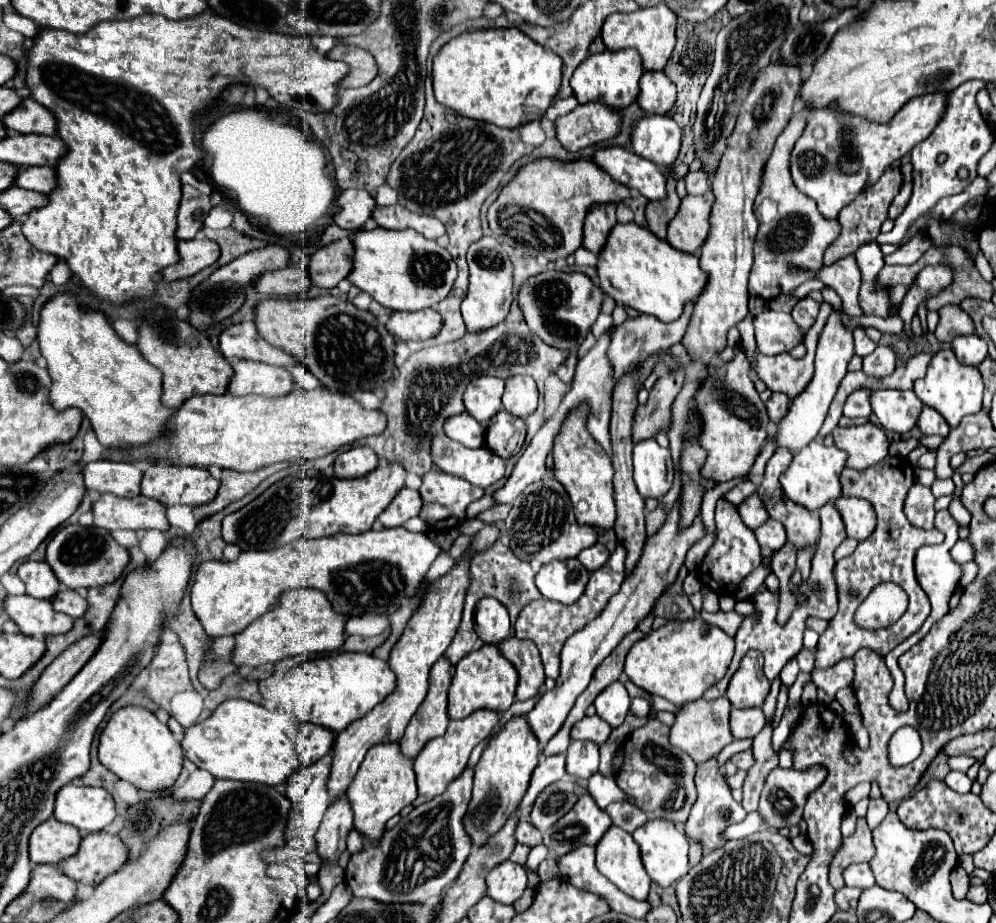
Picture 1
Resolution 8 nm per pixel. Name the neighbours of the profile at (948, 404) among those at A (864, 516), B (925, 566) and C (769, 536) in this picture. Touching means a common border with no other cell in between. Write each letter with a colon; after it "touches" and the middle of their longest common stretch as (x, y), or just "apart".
A: apart
B: apart
C: apart

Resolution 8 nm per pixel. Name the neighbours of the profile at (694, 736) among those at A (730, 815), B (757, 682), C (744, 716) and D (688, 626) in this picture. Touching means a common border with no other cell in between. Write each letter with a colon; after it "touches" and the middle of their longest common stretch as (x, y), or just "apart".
A: touches (706, 759)
B: touches (728, 699)
C: touches (729, 724)
D: touches (691, 700)

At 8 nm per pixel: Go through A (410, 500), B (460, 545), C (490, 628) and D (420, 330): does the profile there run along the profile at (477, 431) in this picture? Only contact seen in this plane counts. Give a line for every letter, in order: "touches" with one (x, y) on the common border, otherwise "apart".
A: apart
B: apart
C: apart
D: apart

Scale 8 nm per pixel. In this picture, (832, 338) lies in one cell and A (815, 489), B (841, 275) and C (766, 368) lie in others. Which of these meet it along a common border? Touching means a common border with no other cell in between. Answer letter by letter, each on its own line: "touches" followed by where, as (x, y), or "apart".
A: touches (806, 445)
B: touches (837, 295)
C: touches (816, 347)

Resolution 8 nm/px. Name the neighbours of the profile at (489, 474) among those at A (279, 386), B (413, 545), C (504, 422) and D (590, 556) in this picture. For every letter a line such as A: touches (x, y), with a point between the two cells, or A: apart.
A: apart
B: apart
C: touches (494, 453)
D: apart

